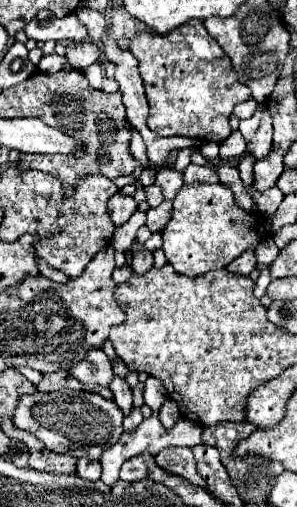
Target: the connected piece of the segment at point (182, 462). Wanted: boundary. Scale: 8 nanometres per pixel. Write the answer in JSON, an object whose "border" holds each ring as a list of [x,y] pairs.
{"border":[[[169,447],[165,451],[159,451],[159,455],[155,459],[163,469],[167,469],[175,475],[181,475],[183,479],[191,481],[193,485],[205,487],[205,481],[199,477],[199,473],[195,469],[195,459],[193,459],[193,453],[189,447],[187,449],[185,447]]]}

